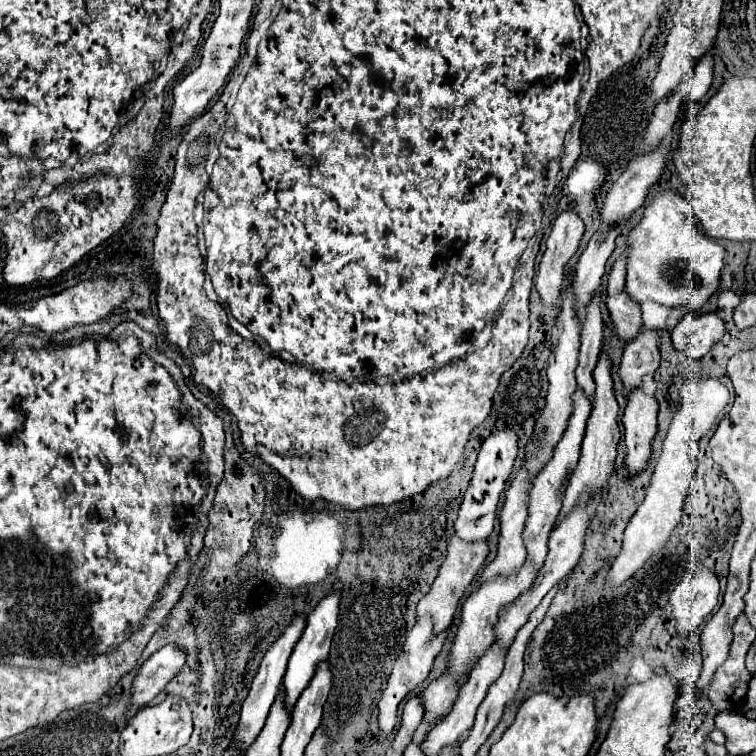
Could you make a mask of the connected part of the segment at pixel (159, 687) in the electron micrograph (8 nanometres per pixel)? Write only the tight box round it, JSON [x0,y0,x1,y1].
[126,644,186,720]

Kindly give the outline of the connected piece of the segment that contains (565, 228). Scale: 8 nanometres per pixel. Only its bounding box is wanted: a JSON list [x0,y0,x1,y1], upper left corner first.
[534,210,584,306]

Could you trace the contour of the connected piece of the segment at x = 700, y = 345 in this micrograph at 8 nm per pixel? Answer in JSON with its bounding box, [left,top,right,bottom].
[672,314,724,360]

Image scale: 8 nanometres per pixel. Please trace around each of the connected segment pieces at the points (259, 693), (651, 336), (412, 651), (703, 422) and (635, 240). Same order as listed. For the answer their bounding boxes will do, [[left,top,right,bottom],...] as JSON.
[[234,616,306,750],[618,326,660,390],[378,614,450,736],[606,378,728,588],[626,192,724,310]]

